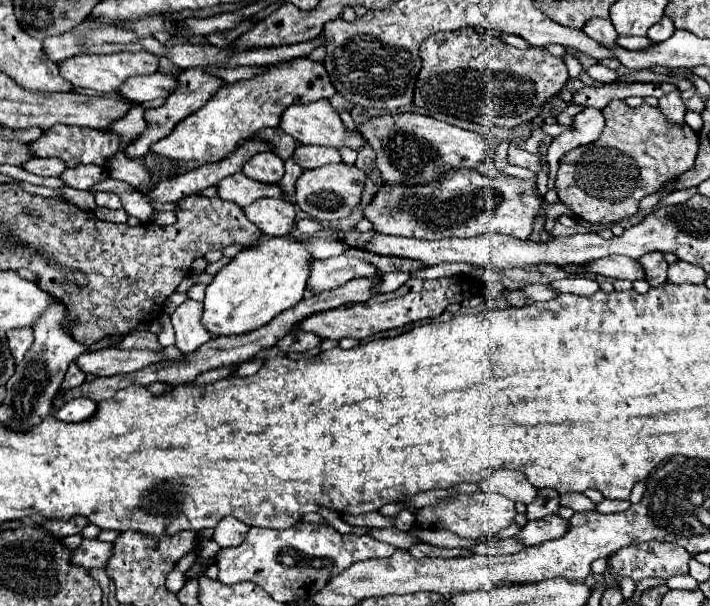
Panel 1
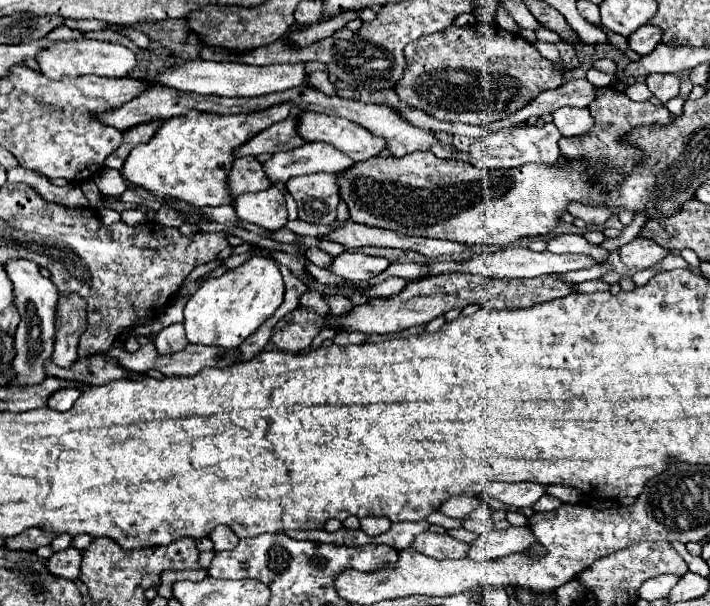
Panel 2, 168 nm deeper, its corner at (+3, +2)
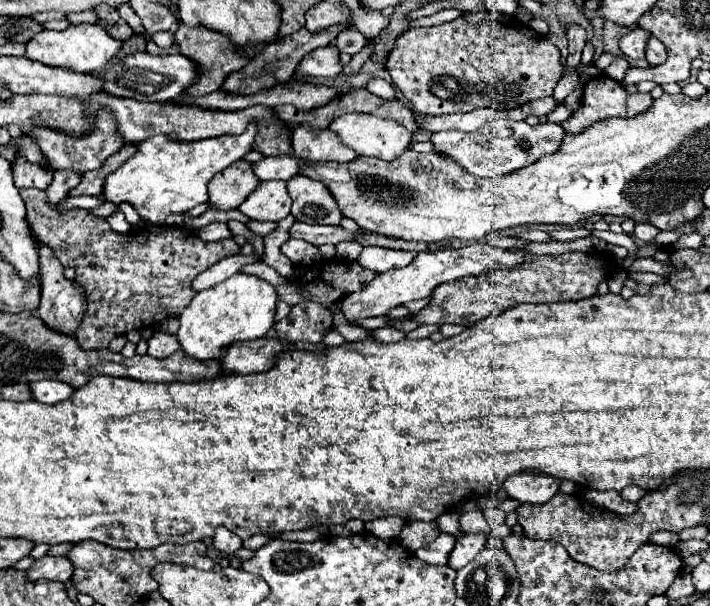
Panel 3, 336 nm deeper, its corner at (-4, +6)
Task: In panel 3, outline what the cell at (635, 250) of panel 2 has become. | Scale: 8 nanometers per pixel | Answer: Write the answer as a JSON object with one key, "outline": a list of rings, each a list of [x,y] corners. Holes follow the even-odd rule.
{"outline":[[[635,224],[633,234],[635,234],[635,236],[637,236],[641,242],[651,244],[651,242],[655,240],[655,236],[659,234],[659,230],[657,230],[655,226],[649,226],[649,224]]]}

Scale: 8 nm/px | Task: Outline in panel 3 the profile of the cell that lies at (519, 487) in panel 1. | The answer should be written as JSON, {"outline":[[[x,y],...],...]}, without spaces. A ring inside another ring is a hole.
{"outline":[[[519,472],[505,480],[505,490],[509,498],[519,500],[521,504],[545,504],[559,492],[559,478],[535,474],[535,472]]]}

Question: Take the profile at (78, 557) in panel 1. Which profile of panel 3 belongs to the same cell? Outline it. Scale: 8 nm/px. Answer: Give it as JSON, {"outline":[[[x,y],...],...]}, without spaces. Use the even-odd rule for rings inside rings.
{"outline":[[[43,556],[33,562],[31,568],[25,570],[29,582],[37,580],[53,580],[53,582],[67,582],[73,574],[73,564],[65,556]]]}

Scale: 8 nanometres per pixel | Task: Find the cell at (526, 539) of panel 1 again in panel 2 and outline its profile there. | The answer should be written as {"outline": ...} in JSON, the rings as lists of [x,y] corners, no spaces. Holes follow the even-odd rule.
{"outline":[[[508,526],[506,530],[492,530],[482,534],[470,548],[470,558],[474,560],[494,560],[514,552],[524,552],[536,544],[534,534],[528,526]]]}

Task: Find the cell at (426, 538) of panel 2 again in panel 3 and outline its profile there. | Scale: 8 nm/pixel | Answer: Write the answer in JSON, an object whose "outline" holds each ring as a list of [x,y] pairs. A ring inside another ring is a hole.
{"outline":[[[439,534],[437,540],[433,540],[431,544],[423,546],[421,550],[417,550],[417,558],[421,558],[421,562],[431,564],[431,566],[445,566],[451,550],[455,546],[455,538],[451,534]]]}

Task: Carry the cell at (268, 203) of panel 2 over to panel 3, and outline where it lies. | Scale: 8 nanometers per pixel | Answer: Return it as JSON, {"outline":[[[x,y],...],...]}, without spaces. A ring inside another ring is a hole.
{"outline":[[[281,180],[259,182],[259,186],[249,194],[249,198],[239,206],[239,210],[251,220],[283,220],[291,210],[291,198],[287,186]]]}

